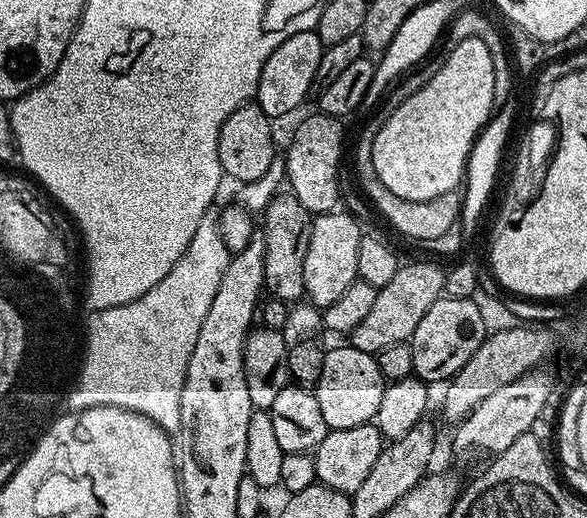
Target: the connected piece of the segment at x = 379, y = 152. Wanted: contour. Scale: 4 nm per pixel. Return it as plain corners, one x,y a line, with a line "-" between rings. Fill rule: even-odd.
468,37
457,40
453,46
450,52
445,52
443,64
436,75
384,121
376,135
375,144
372,145
372,165
376,165
380,181
384,181
384,185
393,195
404,197
404,201
438,201
444,193
455,190
463,182
470,148
479,132
490,121
496,107
496,73
492,69
492,53
488,45
484,45
482,39

